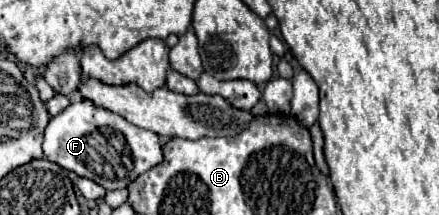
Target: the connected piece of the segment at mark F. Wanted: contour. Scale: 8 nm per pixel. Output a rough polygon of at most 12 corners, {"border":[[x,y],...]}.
{"border":[[87,98],[49,120],[43,154],[127,188],[163,160],[159,136]]}

